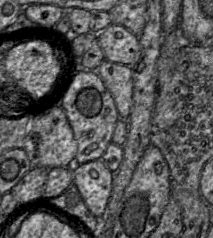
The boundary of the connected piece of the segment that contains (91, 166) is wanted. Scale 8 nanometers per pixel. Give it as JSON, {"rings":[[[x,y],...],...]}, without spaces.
{"rings":[[[74,158],[68,165],[73,172],[73,183],[78,188],[86,206],[95,217],[102,217],[112,192],[113,172],[105,165],[102,159],[96,159],[80,164]]]}

